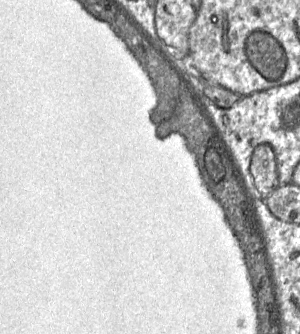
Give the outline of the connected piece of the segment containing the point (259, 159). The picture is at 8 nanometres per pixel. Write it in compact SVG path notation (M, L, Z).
M263 143L254 149L250 161L250 172L263 200L279 187L276 160L271 145Z

